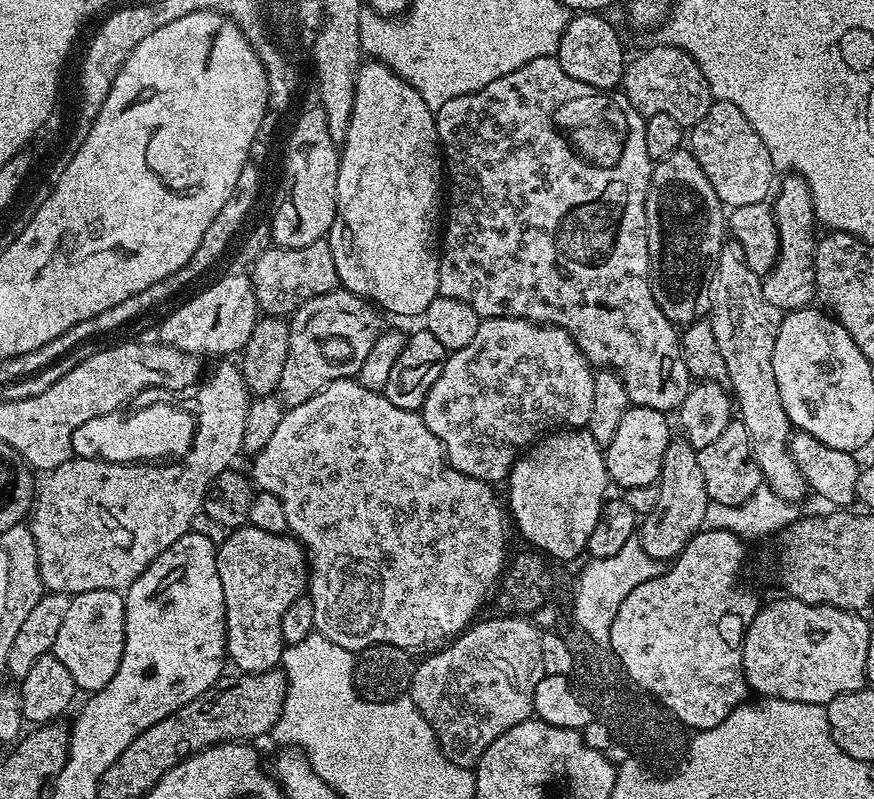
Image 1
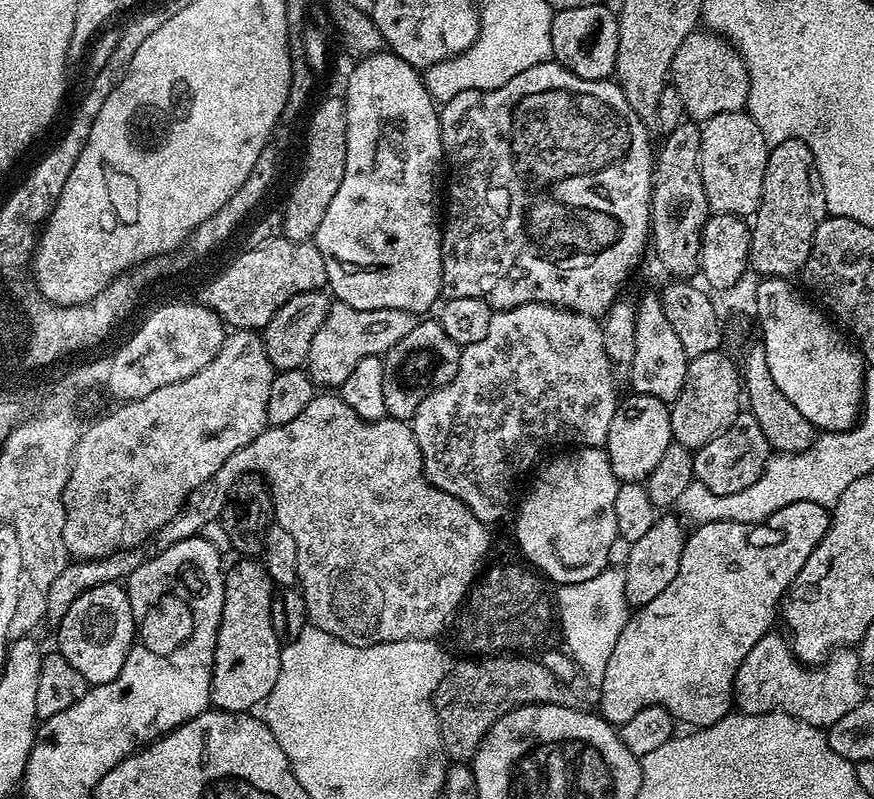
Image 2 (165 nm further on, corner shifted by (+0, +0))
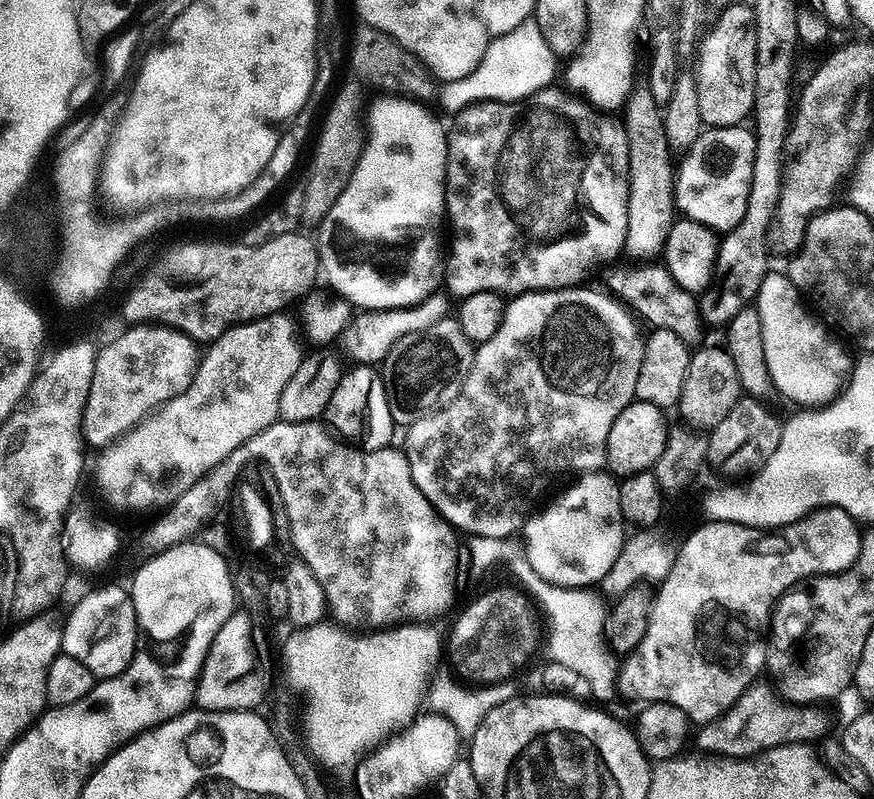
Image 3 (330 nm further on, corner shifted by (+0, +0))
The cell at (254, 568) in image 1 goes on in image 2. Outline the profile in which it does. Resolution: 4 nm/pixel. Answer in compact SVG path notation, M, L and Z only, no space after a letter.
M244 558L233 568L227 569L224 577L224 605L220 629L216 635L216 653L212 659L212 704L222 712L248 712L255 706L263 705L268 699L274 682L280 673L280 650L282 642L276 636L272 625L274 607L274 585L263 563L252 558Z

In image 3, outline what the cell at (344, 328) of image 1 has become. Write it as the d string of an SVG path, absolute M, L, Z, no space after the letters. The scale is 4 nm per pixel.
M443 291L431 292L422 302L412 304L408 308L374 308L360 310L353 315L342 335L342 343L348 356L360 366L376 366L390 354L390 346L398 342L398 338L406 338L406 334L414 334L418 330L426 330L426 326L434 326L434 322L449 319L449 297Z

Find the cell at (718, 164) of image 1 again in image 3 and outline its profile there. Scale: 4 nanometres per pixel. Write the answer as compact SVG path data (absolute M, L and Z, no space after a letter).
M705 127L693 144L689 144L683 153L684 161L679 161L674 172L674 204L680 208L687 219L704 228L711 229L713 233L723 234L729 232L738 222L742 222L742 214L746 214L746 202L750 194L750 178L754 174L754 146L756 137L747 127L713 128Z

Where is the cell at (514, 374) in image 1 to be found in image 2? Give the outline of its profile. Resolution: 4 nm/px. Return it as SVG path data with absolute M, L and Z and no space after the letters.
M523 304L517 308L493 311L490 318L490 330L487 331L486 338L461 347L458 374L454 374L454 378L449 384L434 390L426 398L422 398L422 406L418 406L418 410L412 415L410 421L412 433L424 459L424 473L428 476L428 483L433 488L440 488L446 494L458 498L474 515L483 520L485 525L492 526L495 520L500 520L507 514L508 507L512 504L512 495L516 492L516 483L532 467L535 469L541 463L540 455L547 448L556 448L559 444L582 448L604 448L607 445L610 422L618 407L615 374L617 375L614 365L610 362L606 352L604 330L597 317L588 316L585 312L576 312L572 308L562 308L555 304Z

